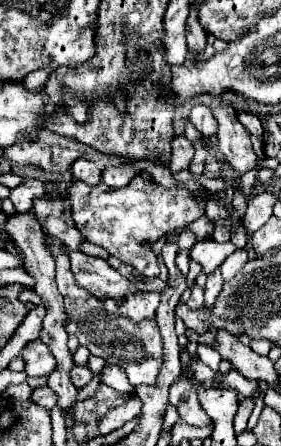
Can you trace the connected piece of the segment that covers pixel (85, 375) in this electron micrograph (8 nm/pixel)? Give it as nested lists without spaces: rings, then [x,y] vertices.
[[[73,366],[71,370],[71,382],[77,390],[81,390],[83,386],[89,384],[89,380],[93,378],[93,372],[87,366]]]

